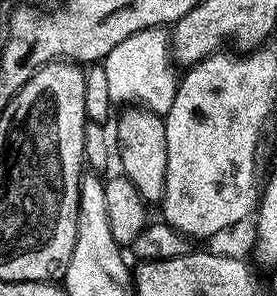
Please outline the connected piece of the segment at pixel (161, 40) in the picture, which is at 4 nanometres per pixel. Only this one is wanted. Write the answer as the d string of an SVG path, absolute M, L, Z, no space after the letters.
M148 27L139 33L131 33L127 41L119 41L115 49L103 60L105 67L105 87L113 99L123 99L127 105L140 105L150 111L164 113L171 109L179 82L178 72L173 72L173 63L169 60L169 39L160 27Z

